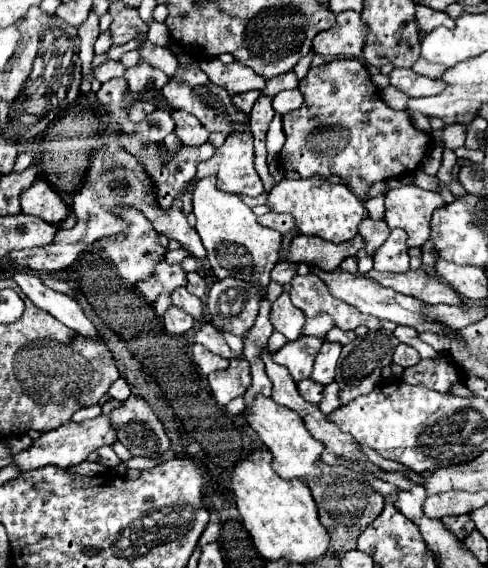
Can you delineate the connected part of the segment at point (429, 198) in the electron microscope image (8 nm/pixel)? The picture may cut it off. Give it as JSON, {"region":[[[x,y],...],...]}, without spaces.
{"region":[[[401,186],[397,190],[389,190],[385,196],[385,220],[389,228],[401,228],[407,232],[407,246],[421,248],[431,234],[431,216],[437,208],[443,208],[445,200],[439,192],[427,192],[419,186]]]}

